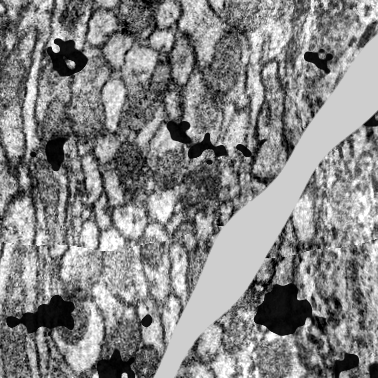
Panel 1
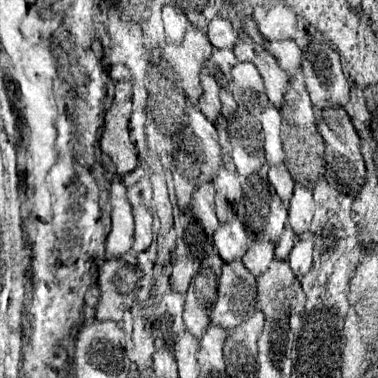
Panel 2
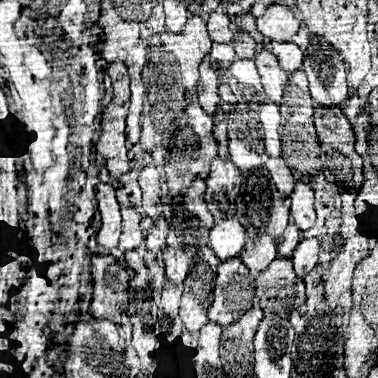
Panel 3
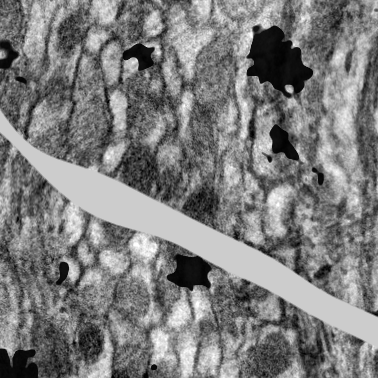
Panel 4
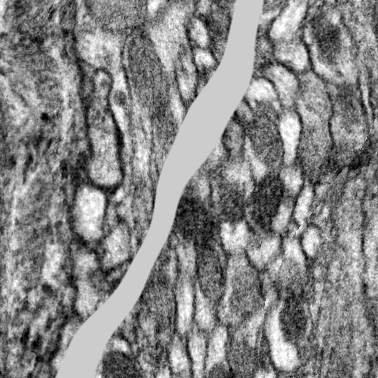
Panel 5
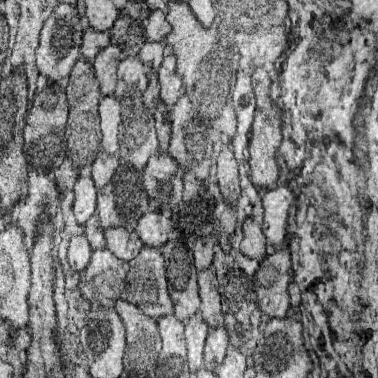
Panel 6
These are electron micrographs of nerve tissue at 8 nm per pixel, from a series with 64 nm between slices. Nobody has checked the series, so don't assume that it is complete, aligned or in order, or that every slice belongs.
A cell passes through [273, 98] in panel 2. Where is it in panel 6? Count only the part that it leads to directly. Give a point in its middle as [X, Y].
[105, 63]

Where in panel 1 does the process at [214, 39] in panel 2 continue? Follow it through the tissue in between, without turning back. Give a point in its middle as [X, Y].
[166, 14]

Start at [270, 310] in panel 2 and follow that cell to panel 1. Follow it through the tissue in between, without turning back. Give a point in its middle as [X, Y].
[79, 267]

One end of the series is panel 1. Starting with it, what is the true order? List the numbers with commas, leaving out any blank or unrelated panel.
1, 5, 6, 4, 3, 2

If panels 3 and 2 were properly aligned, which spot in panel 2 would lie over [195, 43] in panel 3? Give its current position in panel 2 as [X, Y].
[195, 48]

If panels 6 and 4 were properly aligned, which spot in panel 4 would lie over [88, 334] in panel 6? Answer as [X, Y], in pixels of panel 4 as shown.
[81, 336]

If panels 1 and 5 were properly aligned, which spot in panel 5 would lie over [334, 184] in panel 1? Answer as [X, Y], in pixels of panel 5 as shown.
[52, 177]

